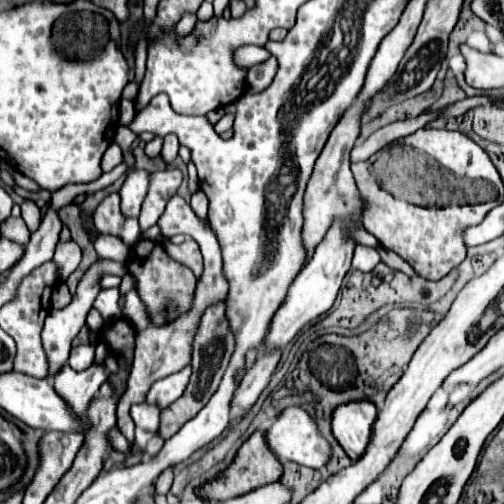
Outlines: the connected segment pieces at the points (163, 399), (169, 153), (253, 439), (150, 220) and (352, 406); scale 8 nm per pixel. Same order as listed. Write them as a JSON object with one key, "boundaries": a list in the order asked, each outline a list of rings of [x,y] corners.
{"boundaries":[[[[190,365],[184,367],[184,369],[178,371],[178,373],[172,373],[172,375],[168,375],[168,377],[158,379],[158,381],[152,385],[146,401],[148,401],[148,403],[156,403],[160,409],[168,407],[170,403],[174,403],[174,401],[182,395],[182,391],[184,391],[186,385],[188,385],[188,379],[190,379]]],[[[166,135],[166,137],[164,137],[162,157],[164,157],[166,163],[172,161],[172,159],[178,155],[178,147],[180,147],[180,143],[178,143],[178,137],[176,137],[176,135]]],[[[254,431],[238,449],[234,461],[222,471],[218,473],[214,479],[206,481],[204,485],[200,485],[198,489],[194,489],[194,493],[200,499],[206,501],[224,501],[224,499],[232,499],[238,495],[244,495],[252,489],[258,489],[266,483],[274,483],[278,481],[282,475],[282,463],[272,455],[272,451],[266,447],[266,439],[264,439],[264,431]]],[[[178,169],[150,173],[148,195],[142,203],[140,217],[138,217],[142,225],[142,233],[148,231],[152,225],[156,225],[156,221],[164,213],[168,199],[176,193],[180,183],[182,183],[182,173]]],[[[362,399],[360,403],[346,403],[334,409],[332,433],[352,461],[364,453],[374,419],[376,407],[366,399]]]]}

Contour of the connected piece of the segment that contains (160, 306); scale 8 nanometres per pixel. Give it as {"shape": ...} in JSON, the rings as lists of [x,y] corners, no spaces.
{"shape":[[[156,241],[136,243],[130,249],[130,255],[128,255],[128,271],[136,279],[138,295],[150,311],[152,325],[170,323],[178,315],[182,315],[190,309],[192,297],[194,297],[194,287],[196,287],[196,277],[188,267],[184,267],[182,263],[170,259],[160,243],[156,243]]]}

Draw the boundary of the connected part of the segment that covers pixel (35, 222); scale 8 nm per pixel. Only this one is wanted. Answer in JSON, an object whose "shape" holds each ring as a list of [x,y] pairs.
{"shape":[[[24,201],[22,203],[22,219],[26,221],[26,225],[28,225],[30,231],[38,229],[42,215],[40,215],[40,209],[38,209],[38,205],[34,201]]]}

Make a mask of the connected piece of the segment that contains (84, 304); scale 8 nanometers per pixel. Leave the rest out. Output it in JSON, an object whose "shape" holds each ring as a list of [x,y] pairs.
{"shape":[[[96,259],[90,269],[82,275],[80,283],[78,283],[78,289],[76,289],[76,295],[72,297],[72,303],[68,307],[64,307],[62,311],[50,311],[50,315],[46,317],[44,321],[44,329],[42,329],[42,347],[46,351],[46,359],[50,361],[50,375],[46,377],[54,377],[62,367],[64,363],[68,361],[68,353],[70,353],[70,343],[72,339],[78,335],[78,331],[84,327],[86,323],[86,315],[88,311],[92,309],[92,303],[96,301],[98,293],[100,293],[100,279],[102,275],[106,273],[112,273],[112,275],[124,275],[126,273],[126,267],[118,267],[118,263],[110,261],[110,259]]]}

